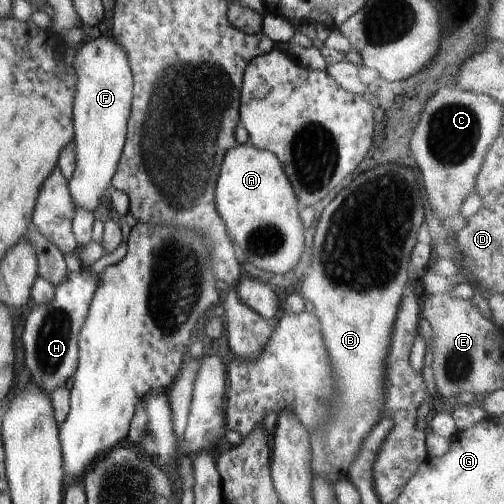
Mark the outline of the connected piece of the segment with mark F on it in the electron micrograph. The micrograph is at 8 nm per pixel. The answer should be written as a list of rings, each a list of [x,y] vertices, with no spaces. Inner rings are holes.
[[[104,34],[96,40],[85,39],[76,52],[72,66],[77,74],[73,100],[74,150],[77,157],[68,186],[74,210],[86,209],[92,213],[110,188],[118,168],[132,104],[133,76],[125,50]]]

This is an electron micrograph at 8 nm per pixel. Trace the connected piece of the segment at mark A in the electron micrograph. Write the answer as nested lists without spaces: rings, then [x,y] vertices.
[[[250,142],[244,143],[243,145],[237,144],[234,148],[227,150],[224,160],[222,161],[222,166],[219,170],[217,183],[215,184],[215,205],[220,218],[224,221],[231,242],[240,246],[240,250],[246,254],[247,260],[250,264],[254,264],[256,268],[260,268],[260,270],[266,270],[268,272],[284,274],[285,272],[292,270],[292,268],[298,264],[300,258],[302,258],[302,254],[304,254],[304,228],[302,228],[302,221],[300,220],[299,212],[301,209],[299,200],[294,192],[291,182],[288,180],[288,177],[284,172],[282,163],[270,151],[260,150]]]

